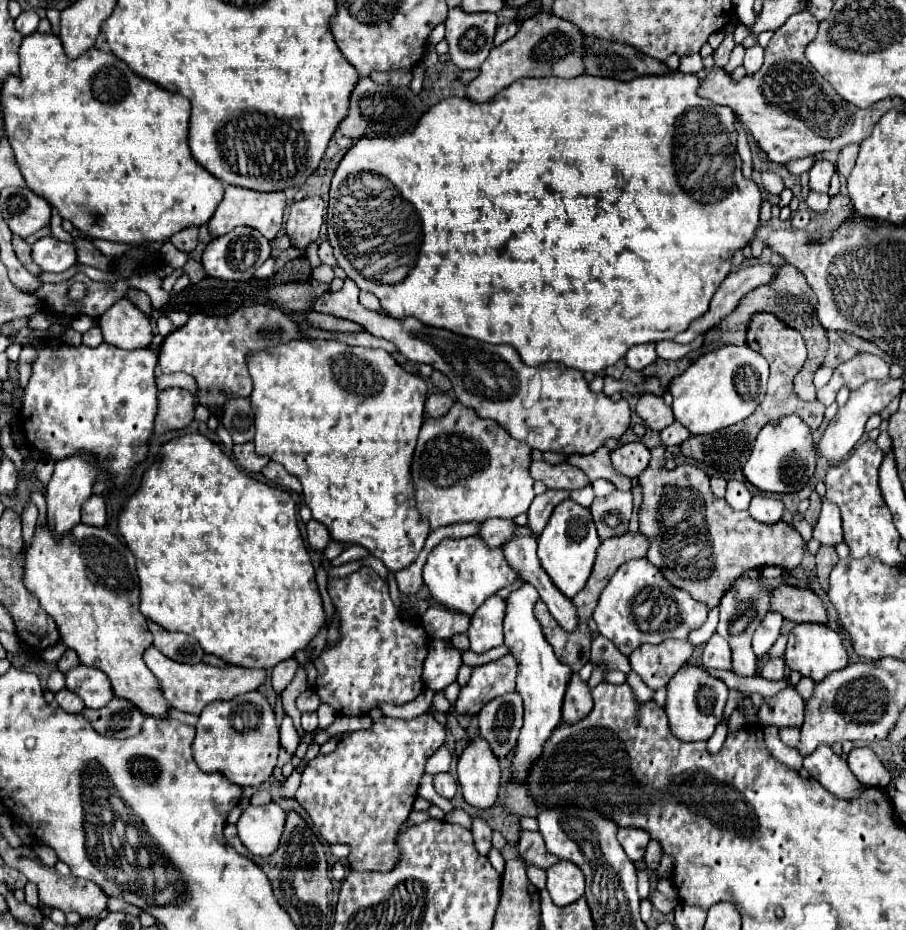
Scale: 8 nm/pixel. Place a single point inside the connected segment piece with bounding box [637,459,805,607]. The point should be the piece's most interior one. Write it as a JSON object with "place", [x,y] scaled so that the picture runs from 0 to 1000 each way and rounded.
{"place":[770,583]}

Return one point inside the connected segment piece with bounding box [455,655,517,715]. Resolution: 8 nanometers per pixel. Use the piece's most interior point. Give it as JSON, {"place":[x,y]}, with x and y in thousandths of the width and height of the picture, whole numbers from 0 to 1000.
{"place":[538,732]}

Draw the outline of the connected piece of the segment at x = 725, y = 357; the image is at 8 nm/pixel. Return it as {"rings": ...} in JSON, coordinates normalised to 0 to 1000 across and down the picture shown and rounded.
{"rings":[[[800,371],[791,377],[778,380],[767,390],[763,390],[756,401],[741,410],[738,423],[743,425],[743,446],[765,468],[787,466],[816,455],[825,451],[840,433],[847,418],[847,405],[849,392],[844,384],[825,371]]]}

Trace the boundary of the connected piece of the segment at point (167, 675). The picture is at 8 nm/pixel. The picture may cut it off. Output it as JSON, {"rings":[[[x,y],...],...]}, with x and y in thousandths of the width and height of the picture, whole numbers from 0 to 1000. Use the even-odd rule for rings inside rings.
{"rings":[[[171,696],[160,698],[158,711],[164,717],[164,722],[171,726],[171,730],[175,732],[178,745],[180,745],[182,754],[187,756],[187,760],[195,762],[195,765],[204,765],[204,767],[215,767],[215,769],[220,769],[224,765],[224,760],[228,760],[235,754],[253,754],[259,747],[281,743],[292,732],[290,719],[270,719],[270,717],[242,719],[242,717],[235,717],[228,713],[215,713],[215,715],[195,713],[191,709],[184,709]]]}

